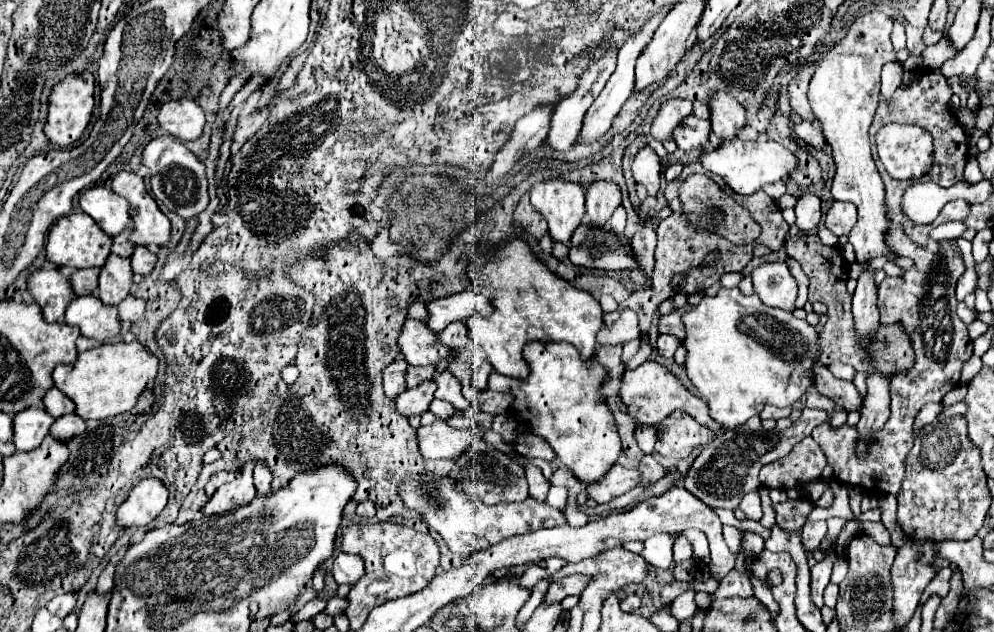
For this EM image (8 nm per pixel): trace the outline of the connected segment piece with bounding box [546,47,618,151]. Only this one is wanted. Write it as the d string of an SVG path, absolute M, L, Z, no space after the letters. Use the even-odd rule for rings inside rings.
M610 47L598 61L594 61L592 65L588 65L586 71L582 73L582 77L580 77L580 81L578 81L574 93L556 103L556 109L554 109L554 115L552 115L552 127L550 127L550 133L548 133L548 137L546 137L546 143L548 143L552 149L566 151L566 149L570 149L570 145L578 139L580 129L582 129L582 121L584 121L584 113L586 113L588 107L594 103L594 99L600 95L600 91L602 91L604 85L608 83L608 77L610 77L612 71L616 69L616 53L618 53L618 47Z

